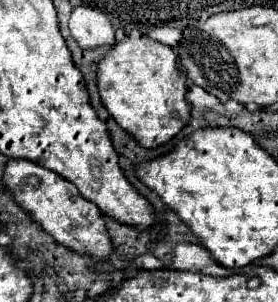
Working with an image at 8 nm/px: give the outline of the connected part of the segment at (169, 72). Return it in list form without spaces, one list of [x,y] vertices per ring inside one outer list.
[[[123,37],[115,43],[99,63],[97,85],[109,115],[147,149],[169,143],[189,123],[191,105],[185,101],[189,89],[185,69],[171,47],[149,37]]]

